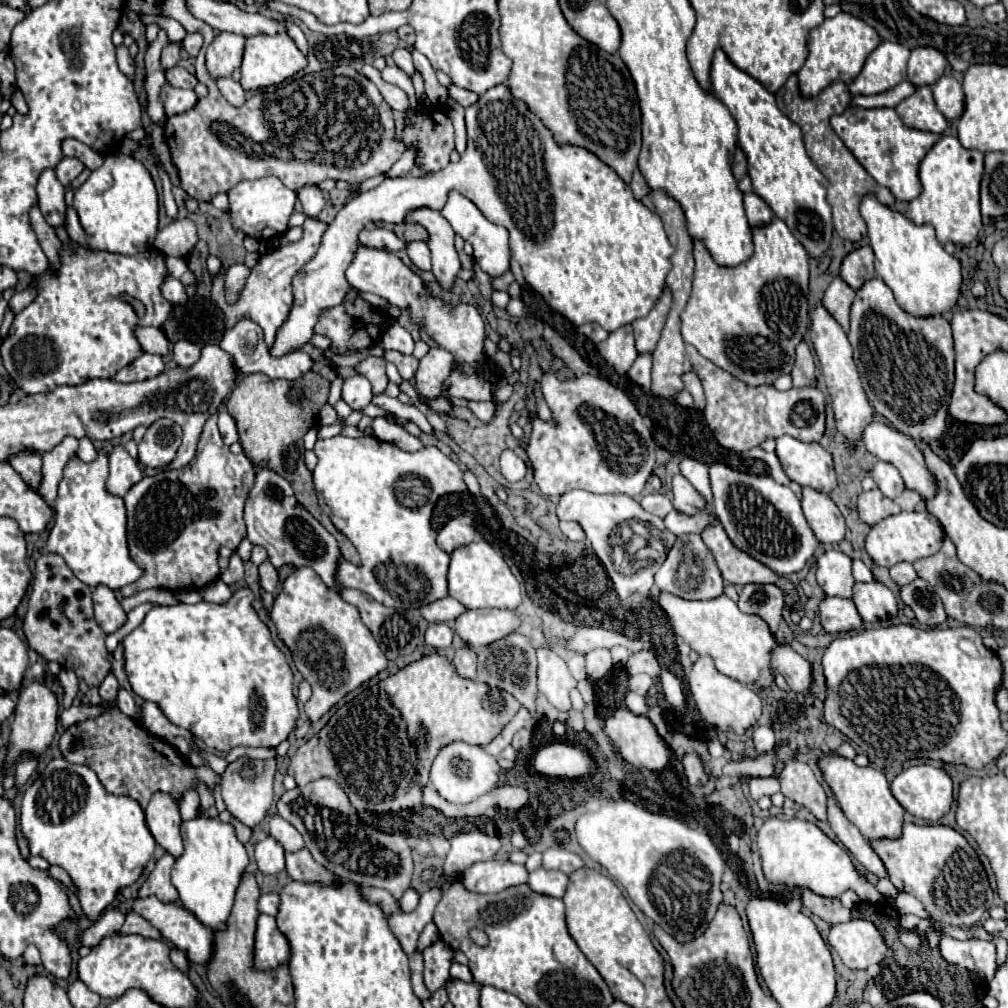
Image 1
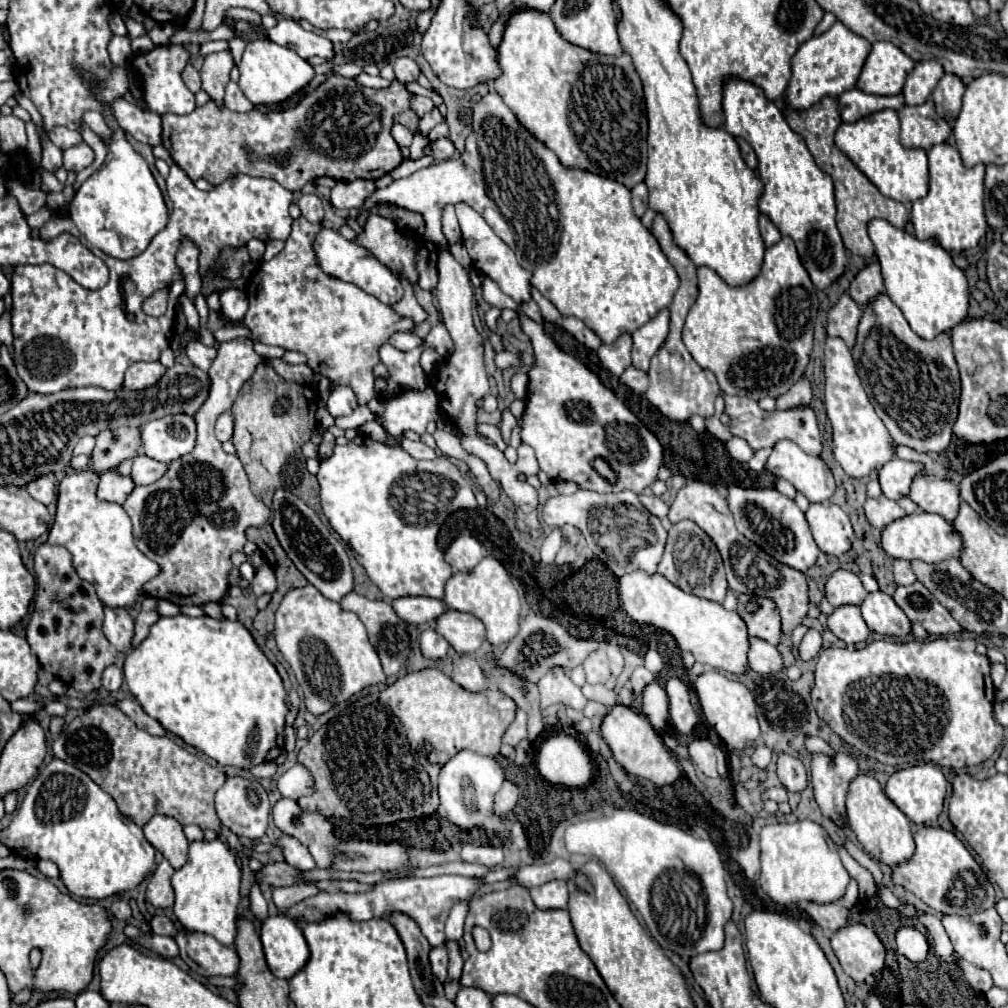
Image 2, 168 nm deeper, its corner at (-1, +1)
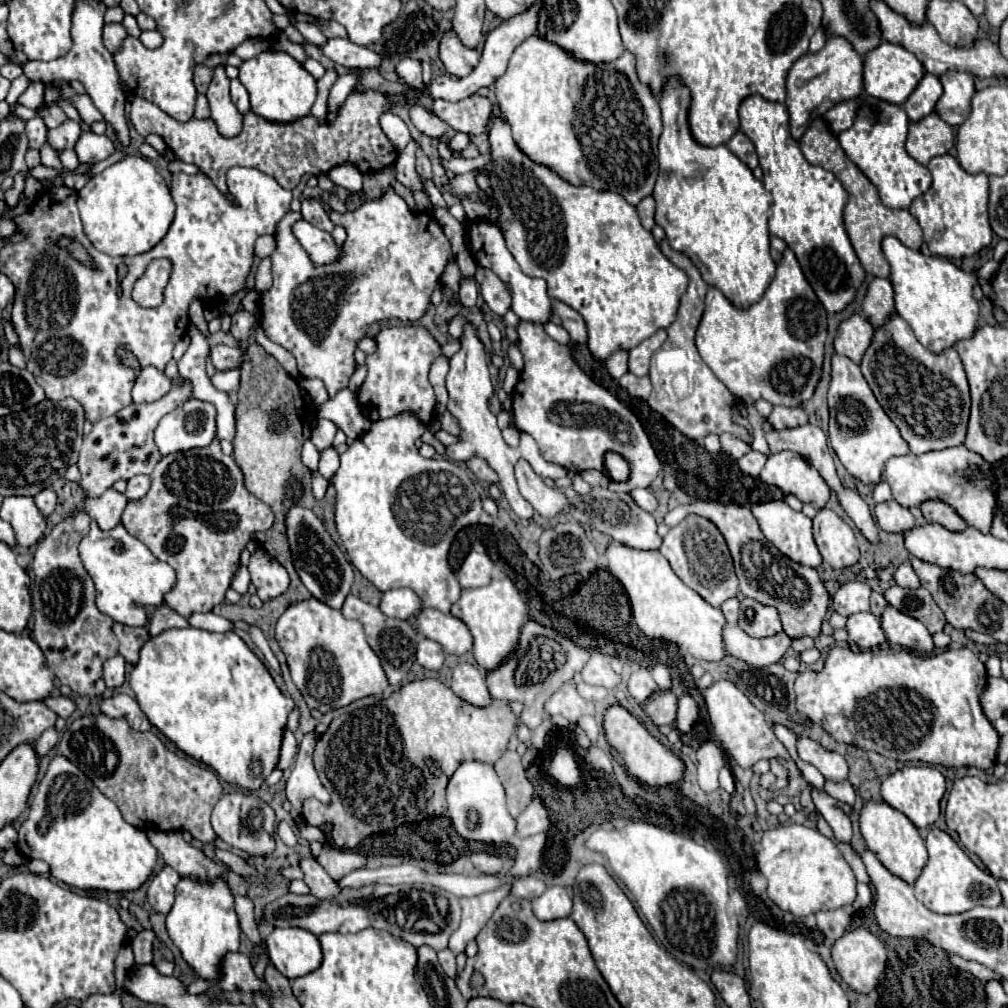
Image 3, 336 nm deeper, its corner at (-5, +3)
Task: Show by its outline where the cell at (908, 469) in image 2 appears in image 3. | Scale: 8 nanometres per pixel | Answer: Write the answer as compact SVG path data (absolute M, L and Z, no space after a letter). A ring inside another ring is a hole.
M959 445L943 451L929 451L923 455L891 457L885 463L885 481L889 483L893 499L899 505L919 507L927 499L941 499L949 503L967 521L967 525L989 533L996 497L990 490L992 479L986 474L992 472L991 467L979 454L968 450L965 445ZM975 473L976 477L973 477ZM979 497L987 497L985 503L981 503Z

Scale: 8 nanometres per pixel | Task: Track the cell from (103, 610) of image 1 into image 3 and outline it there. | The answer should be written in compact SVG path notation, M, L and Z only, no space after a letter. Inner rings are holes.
M113 625L113 633L119 639L119 655L125 657L129 663L137 663L139 649L149 639L149 633L145 627L127 627L127 625Z

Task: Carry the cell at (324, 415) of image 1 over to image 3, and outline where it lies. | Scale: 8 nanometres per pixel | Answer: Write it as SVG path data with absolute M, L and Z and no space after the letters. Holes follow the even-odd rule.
M335 447L323 449L321 459L319 459L319 473L321 473L325 479L331 479L331 475L333 475L337 469L339 469L339 453L335 451Z

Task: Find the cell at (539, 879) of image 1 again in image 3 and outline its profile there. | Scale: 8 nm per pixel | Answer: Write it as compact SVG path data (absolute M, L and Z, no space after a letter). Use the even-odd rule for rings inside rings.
M553 885L547 887L545 893L541 897L537 897L537 901L533 901L533 913L541 919L541 921L551 921L551 919L559 919L559 917L569 917L573 907L571 895L565 887L561 885Z

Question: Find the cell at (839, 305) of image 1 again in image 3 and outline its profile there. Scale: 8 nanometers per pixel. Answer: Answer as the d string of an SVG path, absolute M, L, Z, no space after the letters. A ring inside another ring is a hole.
M853 313L845 321L841 321L835 337L835 351L839 355L849 357L851 361L859 363L865 349L869 347L873 337L873 325L865 321L863 315Z

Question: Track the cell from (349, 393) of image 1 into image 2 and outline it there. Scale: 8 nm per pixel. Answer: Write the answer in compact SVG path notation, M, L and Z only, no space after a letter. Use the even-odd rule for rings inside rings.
M333 387L331 395L327 399L327 411L333 417L351 415L355 407L357 407L357 399L355 399L353 391L349 391L349 387Z

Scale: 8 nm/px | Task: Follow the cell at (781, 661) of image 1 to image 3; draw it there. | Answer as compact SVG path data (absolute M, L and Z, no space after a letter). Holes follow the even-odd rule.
M733 597L721 605L721 611L727 617L727 627L723 631L723 639L727 645L727 653L743 659L745 663L753 667L765 667L777 663L785 651L791 645L791 637L787 633L777 633L773 637L755 639L743 633L737 625L737 609L733 605L739 605L739 599Z

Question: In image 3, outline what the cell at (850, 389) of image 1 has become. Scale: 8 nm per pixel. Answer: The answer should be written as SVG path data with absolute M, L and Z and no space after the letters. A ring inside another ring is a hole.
M833 355L831 359L831 385L829 385L829 441L833 451L837 453L843 467L863 483L877 483L883 475L885 461L895 455L907 455L909 447L899 435L899 429L881 409L873 391L869 389L865 377L857 363L849 361L849 357Z

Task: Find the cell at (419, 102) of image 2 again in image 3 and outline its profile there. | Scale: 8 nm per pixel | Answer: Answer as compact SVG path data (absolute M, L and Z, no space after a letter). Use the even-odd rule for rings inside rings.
M471 95L457 103L435 99L431 109L441 121L451 125L455 131L463 131L469 135L479 135L487 131L487 123L493 111L493 103L487 97Z

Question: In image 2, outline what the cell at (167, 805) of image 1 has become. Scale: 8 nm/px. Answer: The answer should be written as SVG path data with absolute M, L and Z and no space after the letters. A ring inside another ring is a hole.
M155 815L143 827L145 839L171 863L173 869L181 869L187 861L189 841L183 833L183 827L167 815Z

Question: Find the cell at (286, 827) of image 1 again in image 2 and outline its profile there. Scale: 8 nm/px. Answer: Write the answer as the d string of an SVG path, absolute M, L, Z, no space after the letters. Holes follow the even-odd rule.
M281 837L279 841L277 841L277 847L283 851L283 855L285 855L285 861L291 865L291 867L295 867L297 871L313 871L315 869L315 861L313 861L313 857L309 855L309 849L307 847L303 847L301 843L297 843L297 839L293 839L293 837Z

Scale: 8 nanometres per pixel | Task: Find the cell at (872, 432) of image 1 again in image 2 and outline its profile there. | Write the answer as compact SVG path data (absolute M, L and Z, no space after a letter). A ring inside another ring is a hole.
M897 445L897 457L925 463L925 471L921 471L921 475L917 475L911 485L909 499L927 513L937 513L947 521L955 521L961 497L957 481L953 479L949 469L945 469L929 455L917 455L917 451L909 451L909 447L901 445Z

